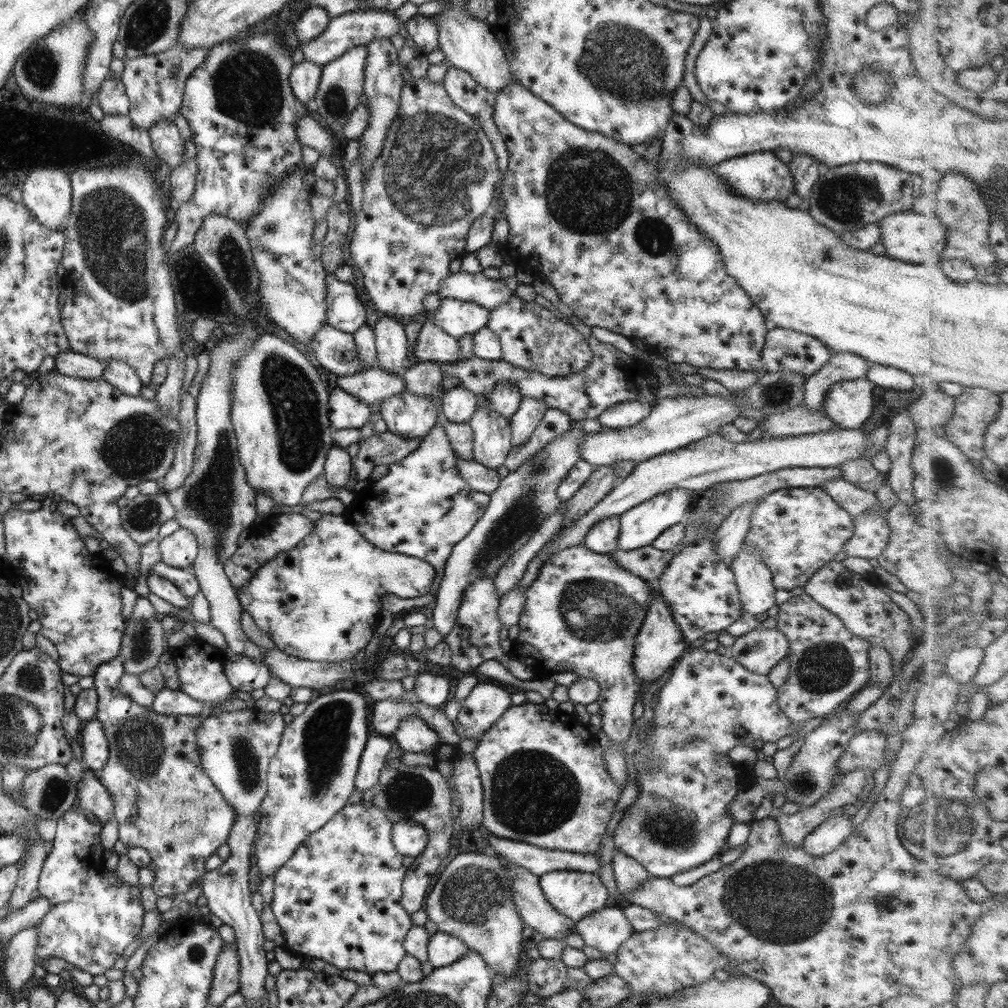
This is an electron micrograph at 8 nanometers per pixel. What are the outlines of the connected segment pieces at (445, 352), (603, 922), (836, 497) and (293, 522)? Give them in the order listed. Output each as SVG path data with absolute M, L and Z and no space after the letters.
M422 319L413 350L416 362L451 363L460 360L460 348L451 336L435 327L430 319Z
M619 906L597 909L582 916L574 925L584 946L598 950L603 956L613 954L633 933Z
M831 479L821 487L847 514L853 519L872 510L879 503L875 499L875 492L860 489L857 485L843 480Z
M271 512L269 516L259 518L259 522L249 526L245 541L224 562L223 570L228 582L237 593L244 584L247 584L256 570L268 560L275 558L280 552L291 550L300 544L314 527L314 522L300 513Z

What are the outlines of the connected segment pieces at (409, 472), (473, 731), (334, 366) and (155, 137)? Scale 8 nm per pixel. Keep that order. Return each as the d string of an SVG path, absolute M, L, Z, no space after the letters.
M435 422L418 442L417 448L406 457L387 465L387 474L370 482L367 489L354 495L354 499L341 513L345 522L375 548L407 555L427 562L434 570L429 592L417 598L397 598L387 592L382 597L380 610L397 614L434 600L443 578L444 564L456 542L459 542L483 514L489 494L471 490L456 468L456 456L441 424Z
M480 679L461 702L457 718L452 722L460 740L479 738L511 706L510 694L495 681Z
M327 323L322 325L323 328L317 330L309 342L309 348L320 366L337 377L349 376L365 369L366 366L362 366L356 357L352 335L339 332Z
M157 119L147 131L156 157L170 168L177 166L182 160L184 141L173 119Z

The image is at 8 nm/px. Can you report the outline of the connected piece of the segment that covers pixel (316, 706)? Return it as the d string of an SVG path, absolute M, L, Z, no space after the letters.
M337 688L319 695L307 704L299 716L293 717L293 720L284 726L278 750L266 770L266 793L257 808L261 821L256 830L257 838L253 841L252 854L255 856L254 866L258 870L258 880L263 880L280 870L299 844L331 821L331 818L348 804L347 800L355 790L354 780L358 763L369 736L367 715L370 705L363 694L354 688Z

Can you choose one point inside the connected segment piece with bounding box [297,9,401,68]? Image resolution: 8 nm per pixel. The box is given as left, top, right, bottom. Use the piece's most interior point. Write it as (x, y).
(356, 28)

